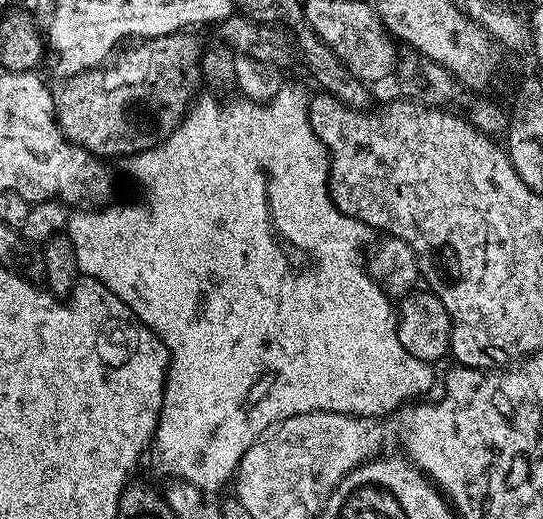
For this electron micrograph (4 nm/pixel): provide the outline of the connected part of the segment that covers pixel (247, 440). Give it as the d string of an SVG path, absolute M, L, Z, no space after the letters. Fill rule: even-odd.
M288 83L268 104L254 104L252 100L235 98L232 104L223 105L218 95L208 95L200 95L194 101L183 123L169 134L167 140L130 157L131 172L136 182L147 191L147 197L140 204L112 203L98 210L72 211L65 229L65 235L77 250L80 273L101 281L106 288L113 290L113 294L117 294L117 298L133 310L140 322L148 324L163 339L163 345L171 355L171 365L167 368L163 410L153 444L156 449L159 447L159 460L172 472L172 477L197 486L204 494L217 491L226 480L228 483L239 471L249 446L283 420L310 412L340 412L346 416L380 418L390 412L391 415L398 413L408 402L422 397L419 396L422 392L437 384L436 369L423 360L413 358L413 354L401 346L396 305L364 267L365 256L359 251L363 243L373 236L372 229L365 222L337 210L331 200L331 157L321 138L317 138L307 116L309 92Z

